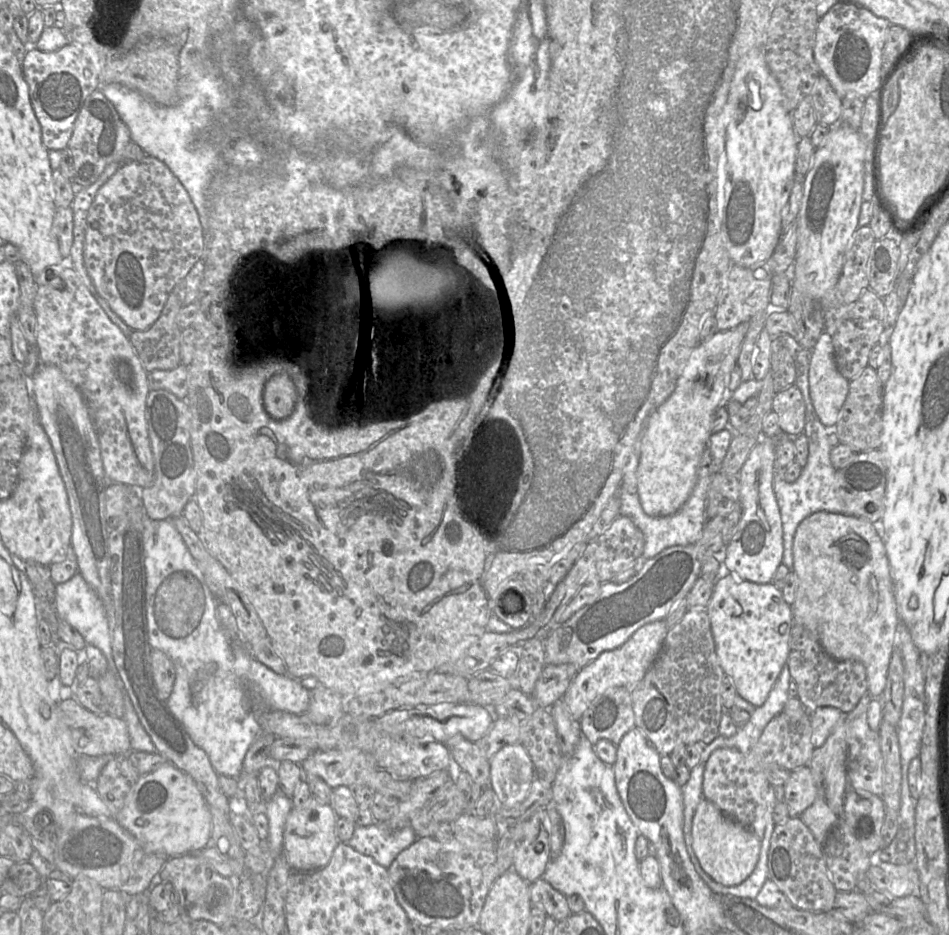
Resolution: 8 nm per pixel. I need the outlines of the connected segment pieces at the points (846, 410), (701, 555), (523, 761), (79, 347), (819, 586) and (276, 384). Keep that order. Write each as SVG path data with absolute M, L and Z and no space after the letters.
M867 366L849 383L849 392L839 412L836 425L828 428L828 435L836 433L840 443L849 446L855 453L880 449L884 420L884 385L877 372Z
M725 517L710 518L702 537L686 546L671 546L644 562L628 581L603 583L598 596L567 621L556 626L544 639L545 665L567 664L577 671L601 653L621 647L642 626L665 620L693 588L706 560L725 548L722 537Z
M522 744L502 747L490 760L490 787L500 806L517 807L535 778L534 765Z
M49 266L35 276L35 282L36 341L42 364L56 366L82 394L98 437L108 481L148 487L154 480L154 458L146 421L146 400L150 387L148 373L129 338L110 320L73 267Z
M819 511L806 517L797 527L793 542L794 571L798 577L796 597L791 605L793 622L813 633L832 658L861 662L867 674L868 694L880 698L893 650L896 648L899 616L894 597L891 569L881 537L880 523L841 513Z
M274 374L263 390L263 405L268 415L275 420L289 417L297 402L297 391L287 374Z

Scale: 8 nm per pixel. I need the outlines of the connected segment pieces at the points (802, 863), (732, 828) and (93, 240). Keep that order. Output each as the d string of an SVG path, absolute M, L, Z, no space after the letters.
M789 817L783 823L776 824L770 839L767 866L768 879L776 884L795 908L811 912L832 910L837 890L827 870L822 846L816 841L800 817Z
M702 799L692 821L692 847L702 869L717 883L736 886L754 871L761 841L751 830L725 816L711 801Z
M146 155L141 160L122 163L115 174L99 189L88 212L85 240L84 263L87 272L99 295L109 304L110 308L133 331L149 329L159 318L169 294L174 291L178 283L184 280L194 264L203 257L204 236L199 214L187 190L172 171L159 159Z

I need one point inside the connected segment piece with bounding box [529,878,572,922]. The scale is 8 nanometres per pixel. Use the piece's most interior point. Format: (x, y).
(554, 903)

